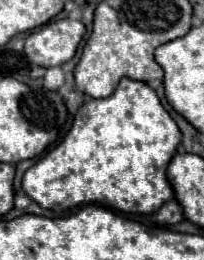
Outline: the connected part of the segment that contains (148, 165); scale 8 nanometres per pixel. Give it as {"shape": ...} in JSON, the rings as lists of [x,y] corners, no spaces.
{"shape":[[[123,77],[117,89],[105,99],[89,99],[73,119],[63,141],[47,151],[23,175],[23,191],[45,209],[73,209],[81,203],[97,203],[121,213],[155,213],[163,203],[173,199],[173,189],[165,177],[165,169],[181,143],[181,133],[169,113],[163,109],[157,93],[141,81]]]}

